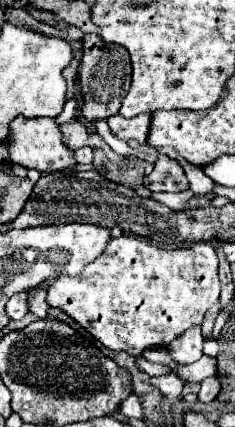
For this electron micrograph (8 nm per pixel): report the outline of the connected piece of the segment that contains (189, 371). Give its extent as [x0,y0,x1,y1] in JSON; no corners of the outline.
[177,355,217,383]

